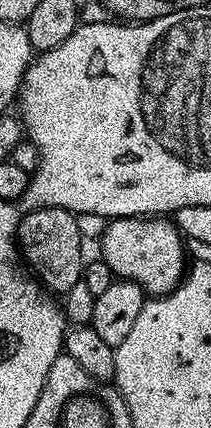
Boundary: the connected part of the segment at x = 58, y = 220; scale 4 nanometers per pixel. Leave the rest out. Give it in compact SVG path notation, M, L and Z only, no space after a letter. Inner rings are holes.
M45 207L25 212L22 224L18 226L16 242L20 248L21 258L43 288L51 292L65 293L68 289L72 289L72 285L82 281L84 240L76 227L74 217L73 211L65 211L59 207Z

